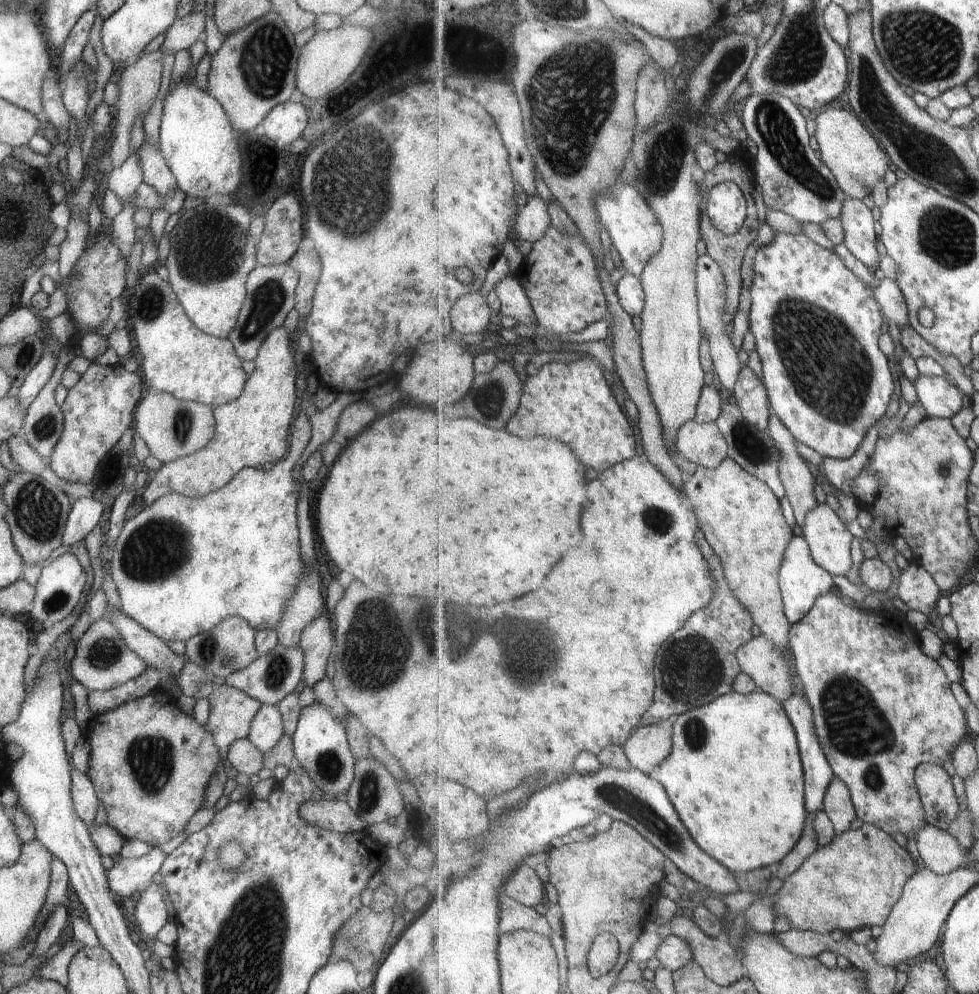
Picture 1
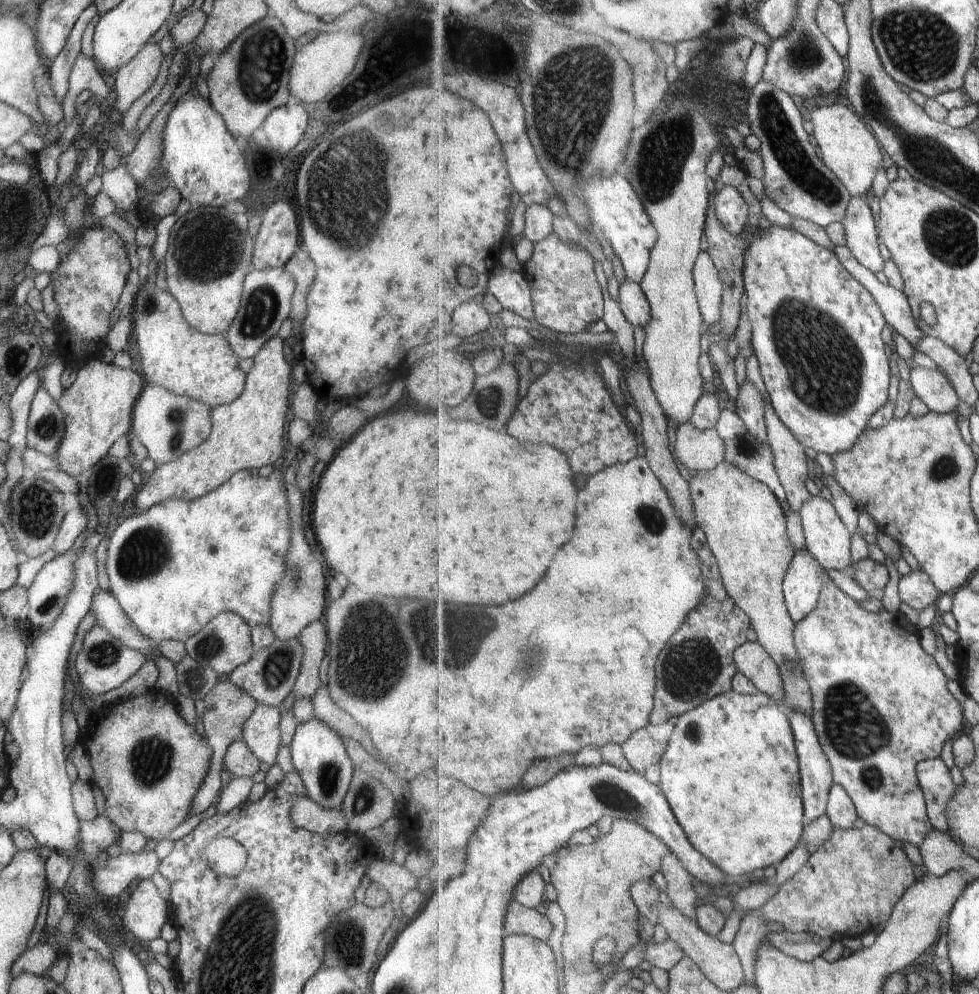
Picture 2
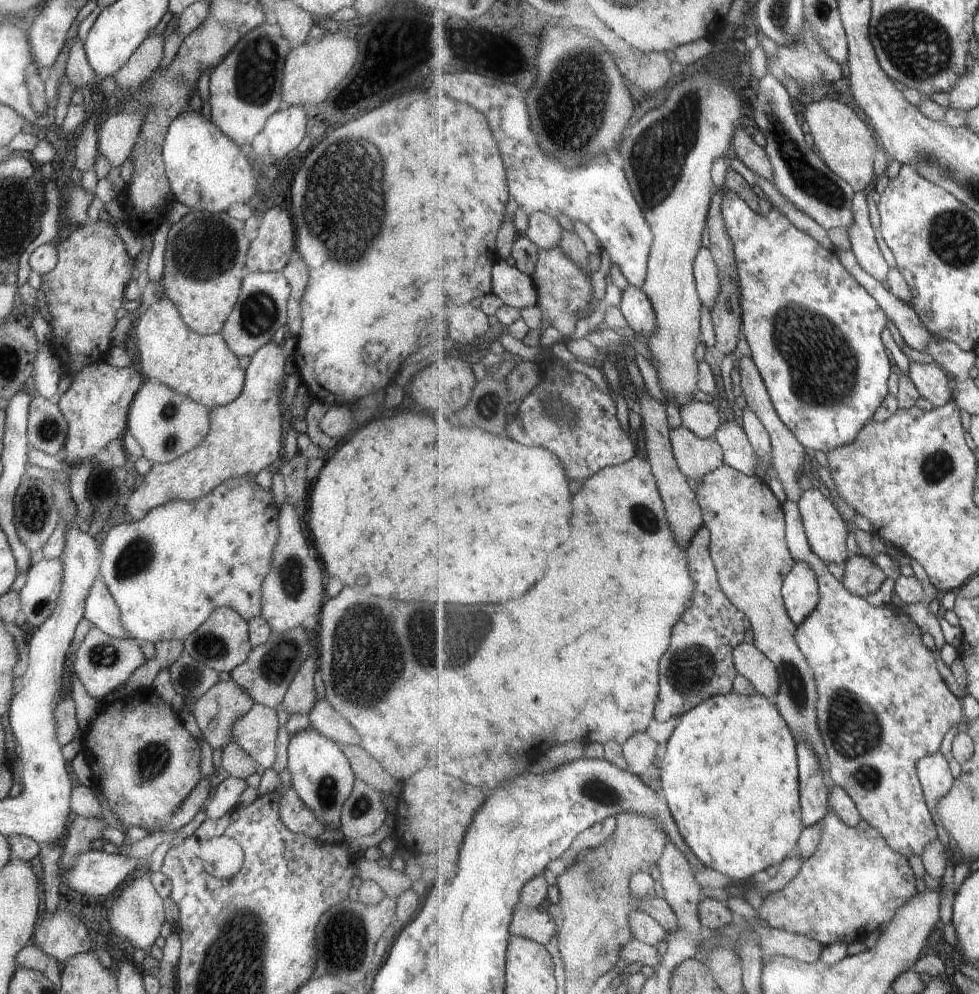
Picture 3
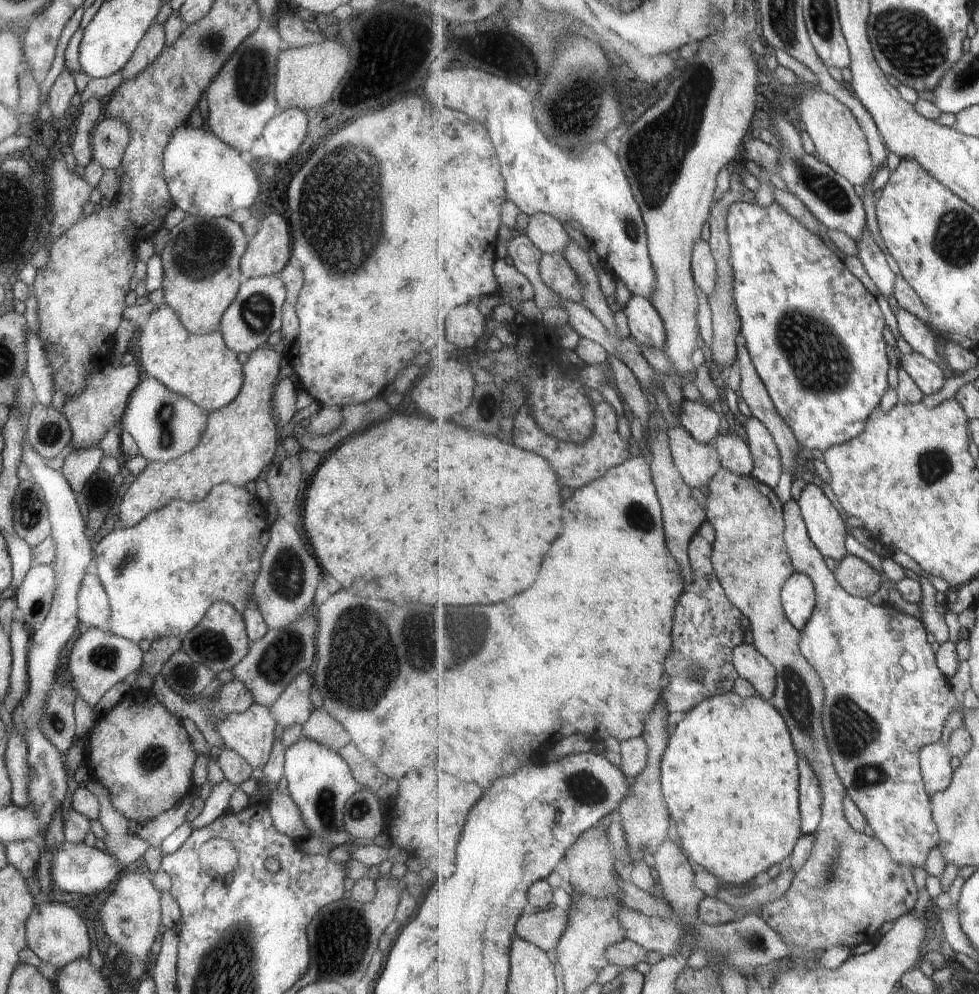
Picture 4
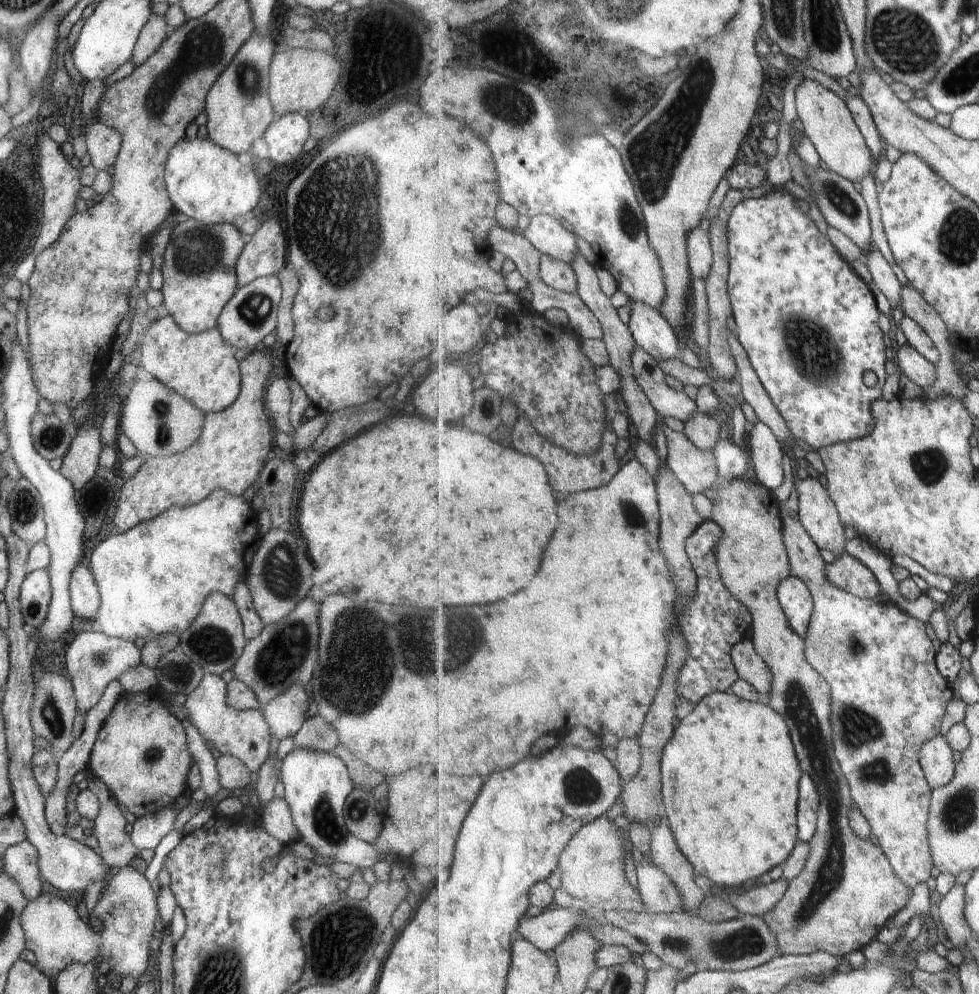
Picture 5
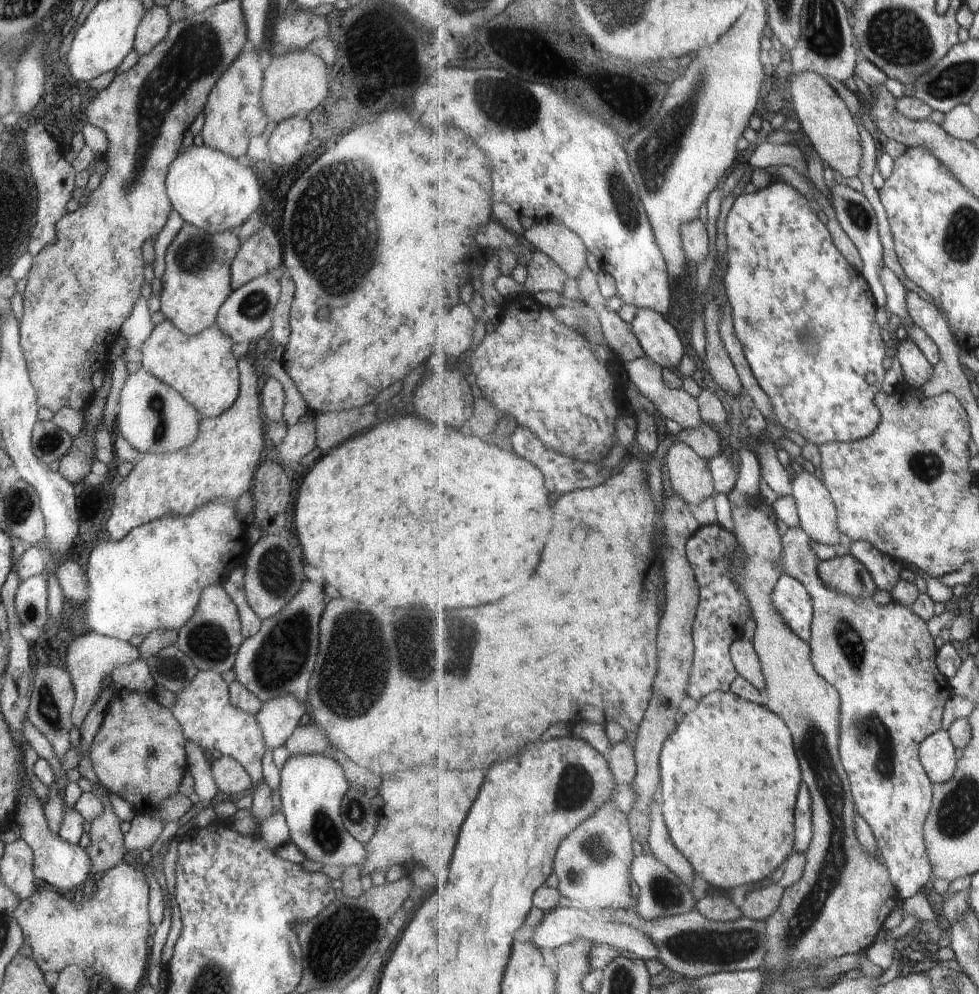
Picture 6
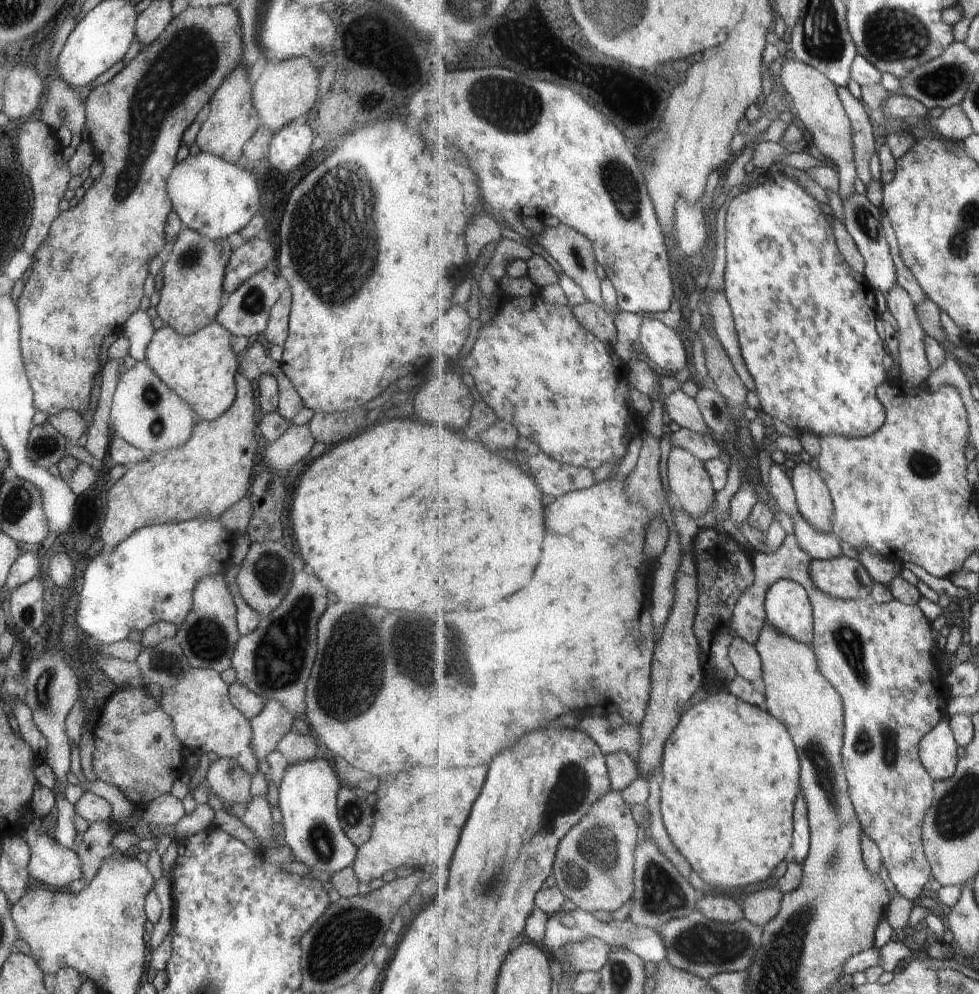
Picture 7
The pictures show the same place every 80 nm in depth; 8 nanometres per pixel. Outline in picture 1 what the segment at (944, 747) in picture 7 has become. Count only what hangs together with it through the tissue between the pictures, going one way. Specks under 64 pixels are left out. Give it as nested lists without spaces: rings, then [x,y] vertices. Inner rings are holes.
[[[925,763],[917,767],[916,786],[928,824],[947,831],[960,812],[952,776],[943,770],[941,764]]]

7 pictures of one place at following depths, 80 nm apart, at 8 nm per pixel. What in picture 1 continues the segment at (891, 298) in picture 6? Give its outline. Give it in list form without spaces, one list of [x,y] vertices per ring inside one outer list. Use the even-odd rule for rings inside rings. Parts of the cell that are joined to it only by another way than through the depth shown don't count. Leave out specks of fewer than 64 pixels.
[[[847,197],[837,217],[843,226],[843,245],[872,270],[878,268],[881,256],[876,245],[879,226],[873,218],[871,202]]]

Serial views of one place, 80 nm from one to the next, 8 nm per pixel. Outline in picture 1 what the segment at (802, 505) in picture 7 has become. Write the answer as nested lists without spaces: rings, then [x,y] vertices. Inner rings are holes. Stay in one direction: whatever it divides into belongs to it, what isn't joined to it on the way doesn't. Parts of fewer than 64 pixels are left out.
[[[826,502],[806,514],[803,536],[809,543],[813,558],[819,566],[825,567],[833,576],[844,576],[851,570],[851,544],[854,534],[846,527],[842,518]]]

